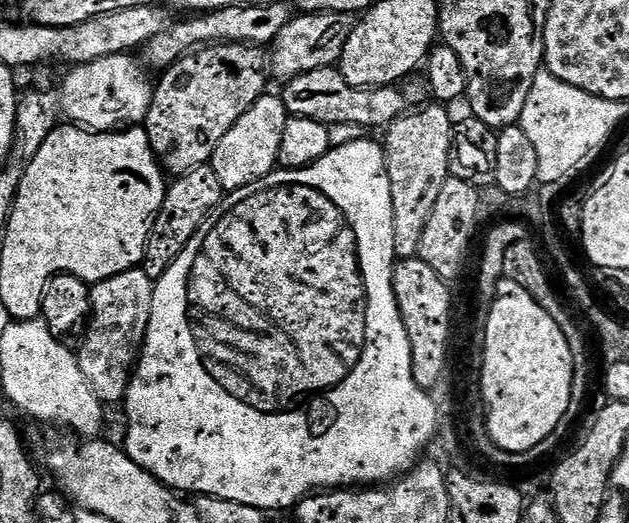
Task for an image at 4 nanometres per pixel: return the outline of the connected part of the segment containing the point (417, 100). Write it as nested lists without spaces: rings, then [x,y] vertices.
[[[336,67],[311,70],[307,74],[299,74],[299,78],[288,81],[284,85],[285,92],[280,98],[290,116],[311,118],[320,124],[353,123],[364,130],[378,128],[384,130],[393,121],[410,111],[411,106],[421,106],[427,100],[427,84],[424,79],[409,78],[403,87],[390,86],[388,88],[356,88],[343,78],[343,74]]]

